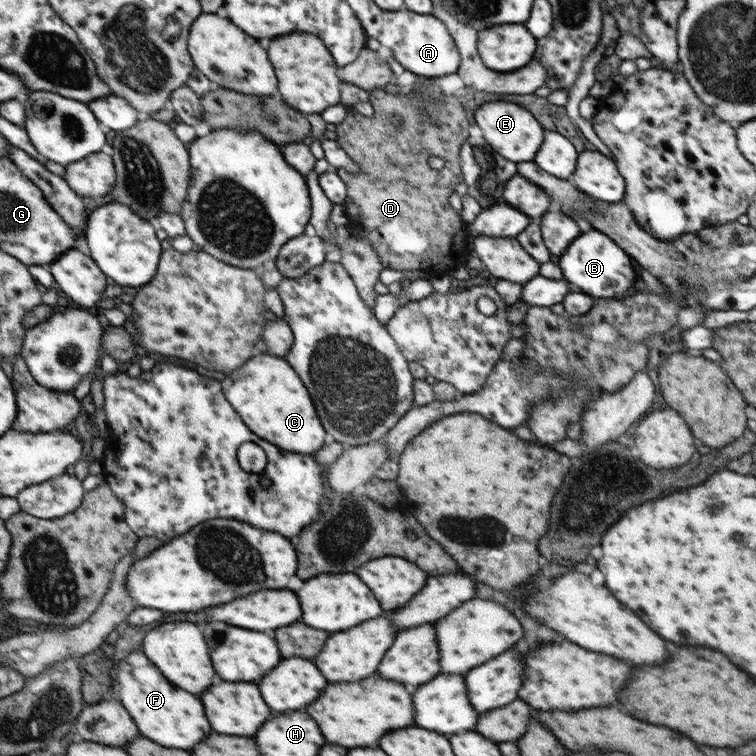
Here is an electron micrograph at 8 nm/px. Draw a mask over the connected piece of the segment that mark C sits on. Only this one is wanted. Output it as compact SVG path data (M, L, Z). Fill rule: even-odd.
M256 352L241 367L228 372L221 382L226 382L226 394L230 394L230 402L238 406L238 414L246 418L246 426L260 438L298 454L314 454L322 448L326 434L310 394L283 357Z

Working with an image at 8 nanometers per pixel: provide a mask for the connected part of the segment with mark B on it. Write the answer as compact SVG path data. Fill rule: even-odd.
M592 229L578 235L559 258L558 264L564 272L564 279L576 284L575 289L593 295L596 299L618 298L640 287L634 260L602 231Z

